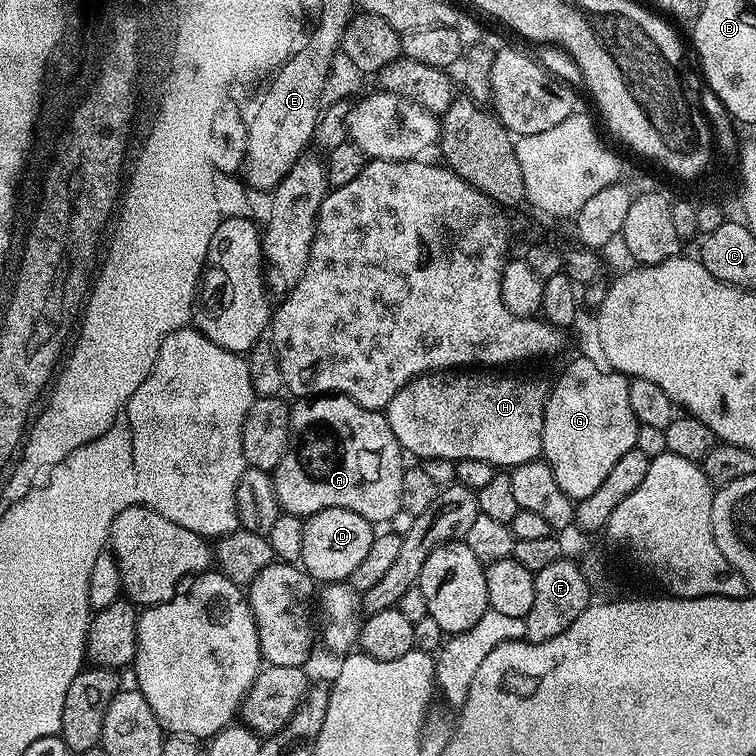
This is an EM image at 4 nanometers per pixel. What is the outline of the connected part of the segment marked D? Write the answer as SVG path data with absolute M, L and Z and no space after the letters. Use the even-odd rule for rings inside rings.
M327 508L321 512L313 512L304 520L300 555L303 571L313 581L324 586L351 581L354 570L358 570L370 551L373 535L374 525L362 518L362 514L354 514L349 508Z

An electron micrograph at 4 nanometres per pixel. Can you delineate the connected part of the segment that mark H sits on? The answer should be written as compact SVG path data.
M444 370L417 376L394 398L386 409L390 430L398 438L401 449L409 457L426 460L465 460L482 458L504 470L517 464L541 459L544 451L544 407L548 401L549 385L540 380L519 380L516 376L495 376L492 370Z

